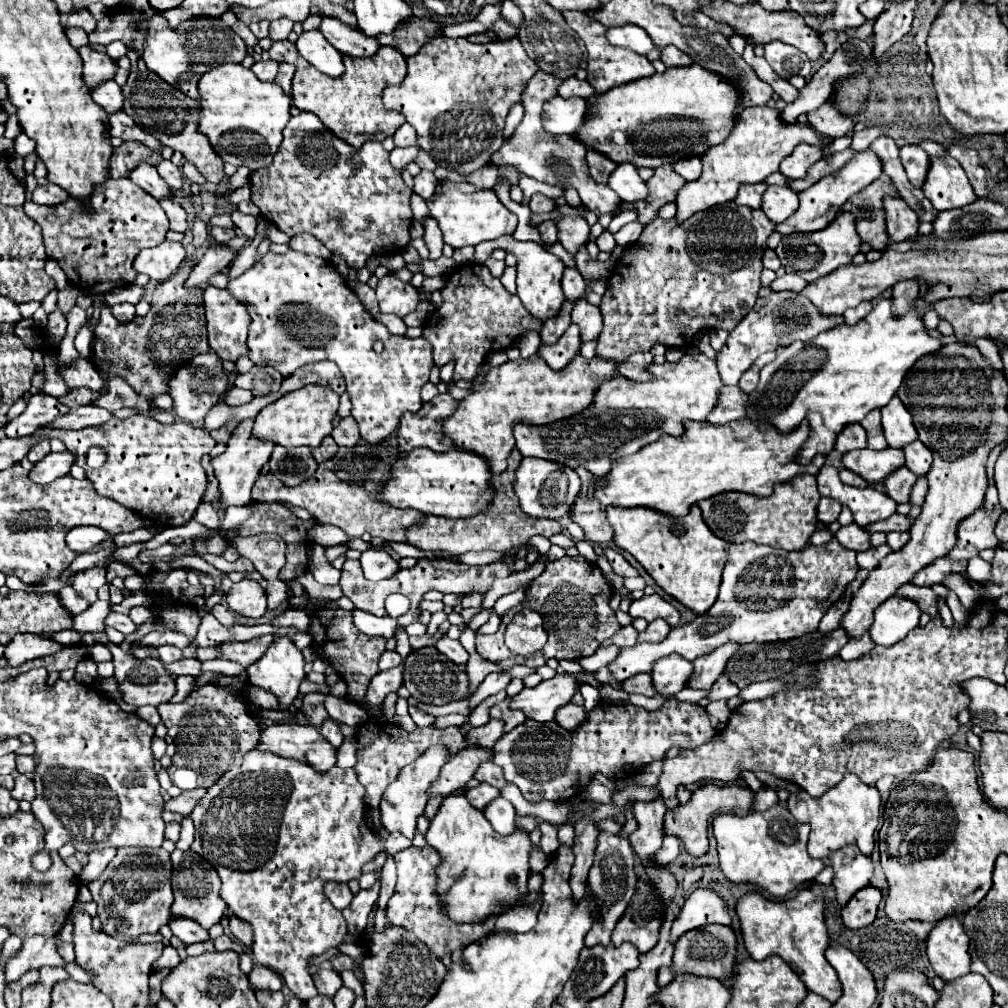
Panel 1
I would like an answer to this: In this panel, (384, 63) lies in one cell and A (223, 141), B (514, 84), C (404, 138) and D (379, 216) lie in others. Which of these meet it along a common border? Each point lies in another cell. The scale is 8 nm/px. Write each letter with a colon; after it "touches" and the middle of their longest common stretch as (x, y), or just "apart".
A: touches (292, 102)
B: touches (395, 84)
C: touches (398, 127)
D: touches (333, 132)

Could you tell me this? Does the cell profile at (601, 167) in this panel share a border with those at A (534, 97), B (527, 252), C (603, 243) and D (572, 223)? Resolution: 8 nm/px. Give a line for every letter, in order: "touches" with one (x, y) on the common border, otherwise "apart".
A: touches (589, 170)
B: apart
C: apart
D: apart

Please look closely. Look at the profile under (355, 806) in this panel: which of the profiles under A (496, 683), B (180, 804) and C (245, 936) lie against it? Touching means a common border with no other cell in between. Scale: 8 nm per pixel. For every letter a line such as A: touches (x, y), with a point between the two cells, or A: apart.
A: apart
B: touches (198, 801)
C: touches (247, 923)

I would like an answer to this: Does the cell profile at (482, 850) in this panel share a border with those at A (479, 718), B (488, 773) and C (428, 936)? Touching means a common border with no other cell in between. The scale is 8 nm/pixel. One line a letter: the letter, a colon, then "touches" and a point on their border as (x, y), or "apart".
A: apart
B: apart
C: touches (442, 899)

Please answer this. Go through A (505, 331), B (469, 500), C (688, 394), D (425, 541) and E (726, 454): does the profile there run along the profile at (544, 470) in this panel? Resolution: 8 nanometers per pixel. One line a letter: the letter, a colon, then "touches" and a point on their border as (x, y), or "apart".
A: apart
B: apart
C: touches (551, 461)
D: touches (519, 500)
E: touches (572, 505)

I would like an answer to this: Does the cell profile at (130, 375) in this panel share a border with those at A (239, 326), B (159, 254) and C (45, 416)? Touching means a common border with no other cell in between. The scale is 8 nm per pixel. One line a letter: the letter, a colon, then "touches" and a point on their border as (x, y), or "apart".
A: touches (205, 321)
B: touches (167, 279)
C: touches (65, 403)

